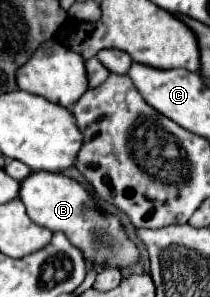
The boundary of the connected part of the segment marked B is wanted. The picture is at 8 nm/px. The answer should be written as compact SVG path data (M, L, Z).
M36 171L20 183L20 201L26 205L26 213L32 221L50 231L64 233L68 241L82 251L86 263L90 263L96 271L106 269L106 265L116 265L116 269L138 265L140 249L128 237L120 217L102 213L94 205L92 193L88 193L82 183L62 173Z

